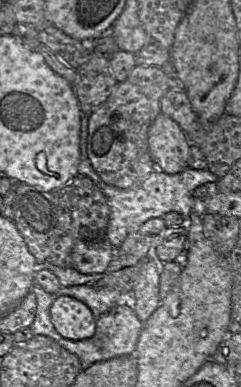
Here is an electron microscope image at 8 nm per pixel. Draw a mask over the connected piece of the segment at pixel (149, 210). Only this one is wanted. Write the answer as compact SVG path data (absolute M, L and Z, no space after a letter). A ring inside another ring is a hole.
M82 112L80 128L80 161L78 174L89 177L104 193L110 207L110 218L106 229L106 238L115 251L118 251L125 238L137 231L146 221L152 218L162 218L169 212L180 213L188 219L194 210L194 190L203 184L214 183L219 179L214 173L206 170L187 168L178 174L166 174L154 169L143 181L126 189L110 186L103 182L93 169L87 154L88 120L90 114Z

